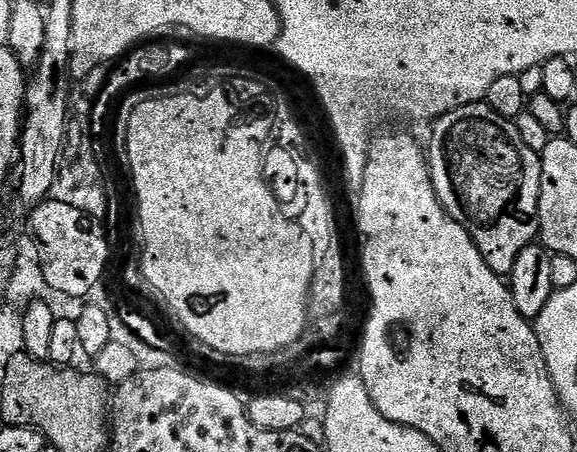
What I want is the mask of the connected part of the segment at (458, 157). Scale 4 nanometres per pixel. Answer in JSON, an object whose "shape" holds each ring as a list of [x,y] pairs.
{"shape":[[[485,103],[457,107],[453,111],[449,111],[445,116],[438,118],[434,122],[433,128],[435,130],[431,133],[431,153],[429,149],[429,152],[426,154],[429,179],[433,183],[433,191],[437,195],[439,202],[445,207],[447,214],[459,225],[466,227],[467,233],[475,241],[475,246],[481,251],[485,263],[489,263],[489,267],[498,277],[506,278],[513,271],[513,265],[517,263],[517,257],[521,255],[521,251],[525,251],[525,247],[529,247],[539,237],[539,196],[541,195],[540,154],[533,152],[521,140],[521,135],[517,131],[514,121],[497,115],[497,111],[493,111]]]}

